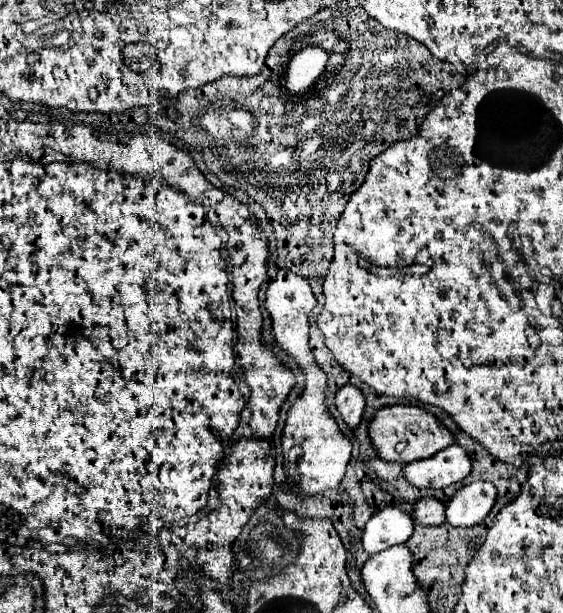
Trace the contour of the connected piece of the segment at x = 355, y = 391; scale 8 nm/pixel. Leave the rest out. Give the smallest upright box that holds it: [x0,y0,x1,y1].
[335,386,365,428]

